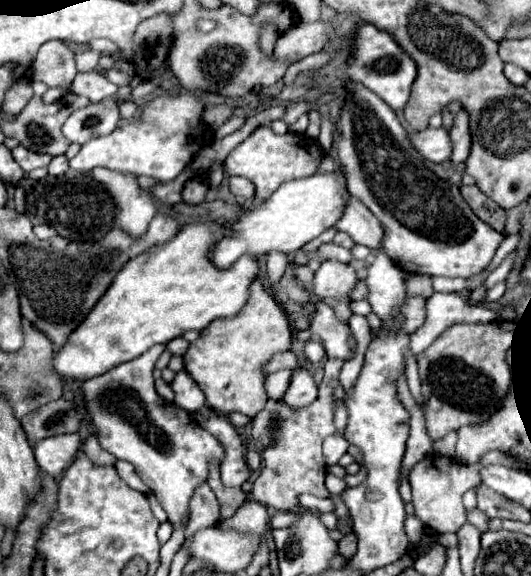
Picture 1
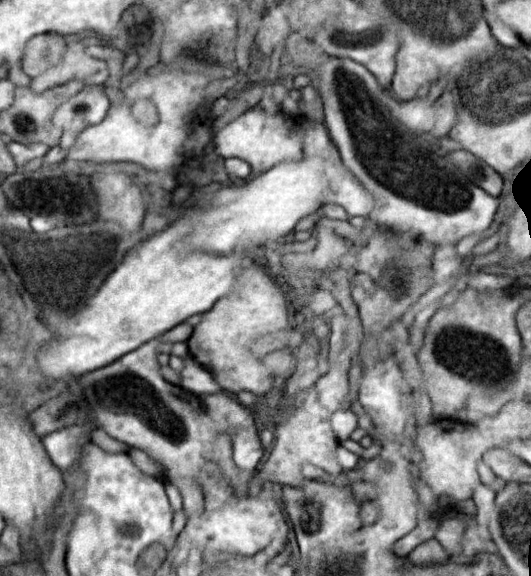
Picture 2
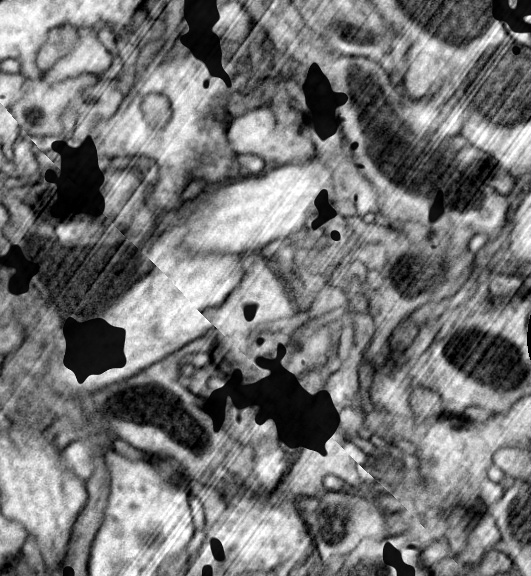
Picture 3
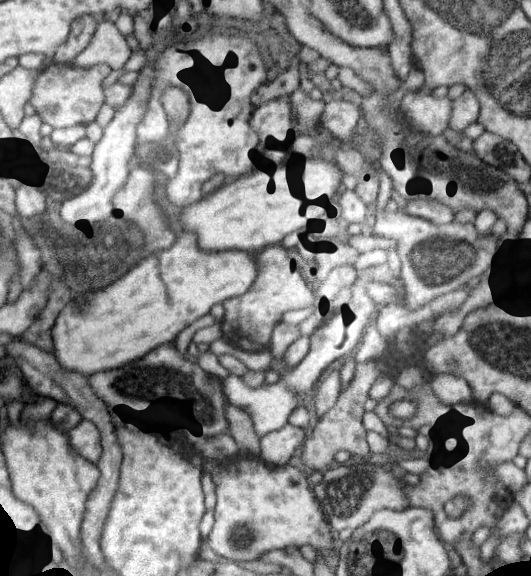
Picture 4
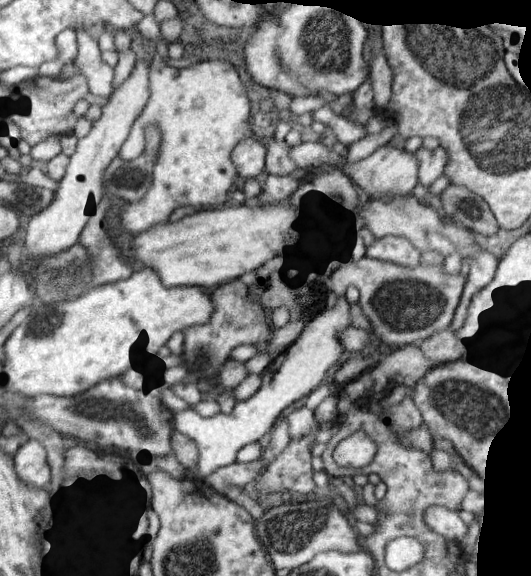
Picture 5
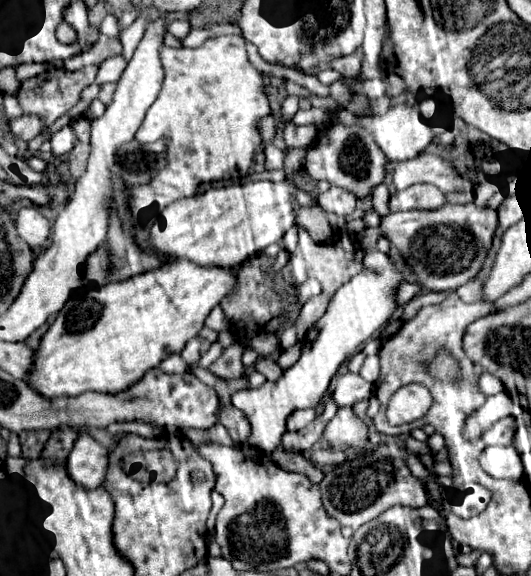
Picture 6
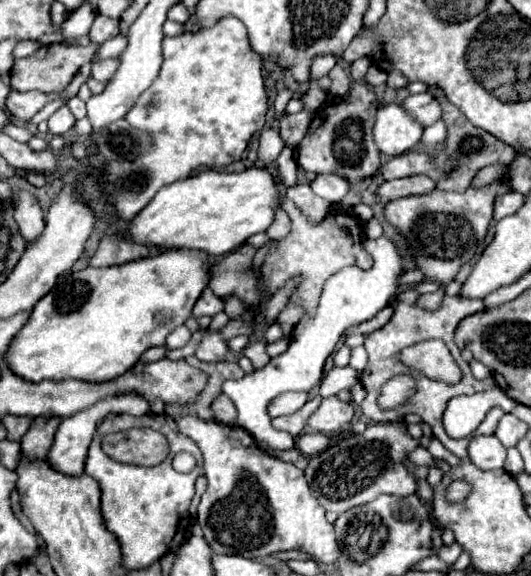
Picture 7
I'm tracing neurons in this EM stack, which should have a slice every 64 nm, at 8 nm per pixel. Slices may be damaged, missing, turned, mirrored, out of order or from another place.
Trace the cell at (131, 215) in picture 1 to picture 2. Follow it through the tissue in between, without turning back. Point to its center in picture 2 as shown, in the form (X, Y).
(121, 199)

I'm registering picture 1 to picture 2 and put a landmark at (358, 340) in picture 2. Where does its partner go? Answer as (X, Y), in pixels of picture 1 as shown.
(352, 367)

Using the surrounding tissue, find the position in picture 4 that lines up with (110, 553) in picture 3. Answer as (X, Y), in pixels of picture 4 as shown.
(123, 531)

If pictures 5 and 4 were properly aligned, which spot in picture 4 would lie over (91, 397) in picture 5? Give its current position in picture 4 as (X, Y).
(136, 374)

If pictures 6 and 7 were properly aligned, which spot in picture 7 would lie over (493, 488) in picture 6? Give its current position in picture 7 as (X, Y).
(480, 480)

